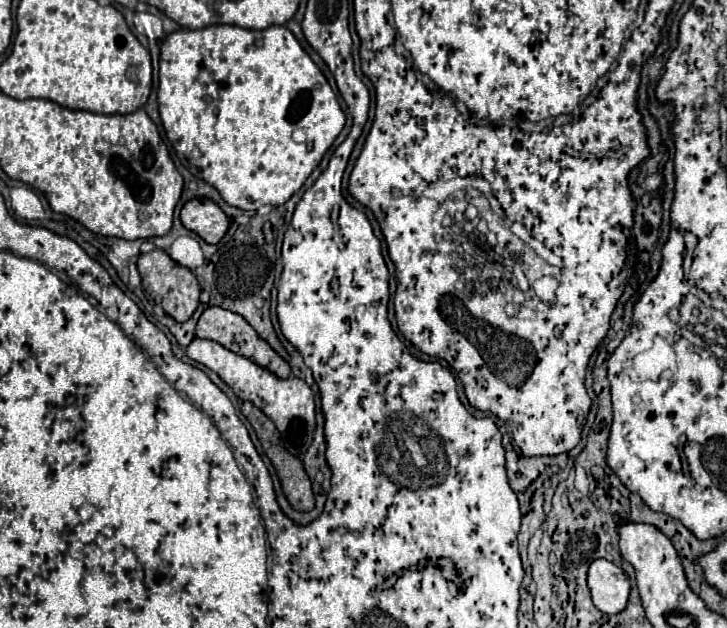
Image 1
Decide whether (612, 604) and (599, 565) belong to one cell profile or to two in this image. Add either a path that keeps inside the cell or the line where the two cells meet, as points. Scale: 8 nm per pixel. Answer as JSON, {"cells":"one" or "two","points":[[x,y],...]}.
{"cells":"one","points":[[605,585]]}

